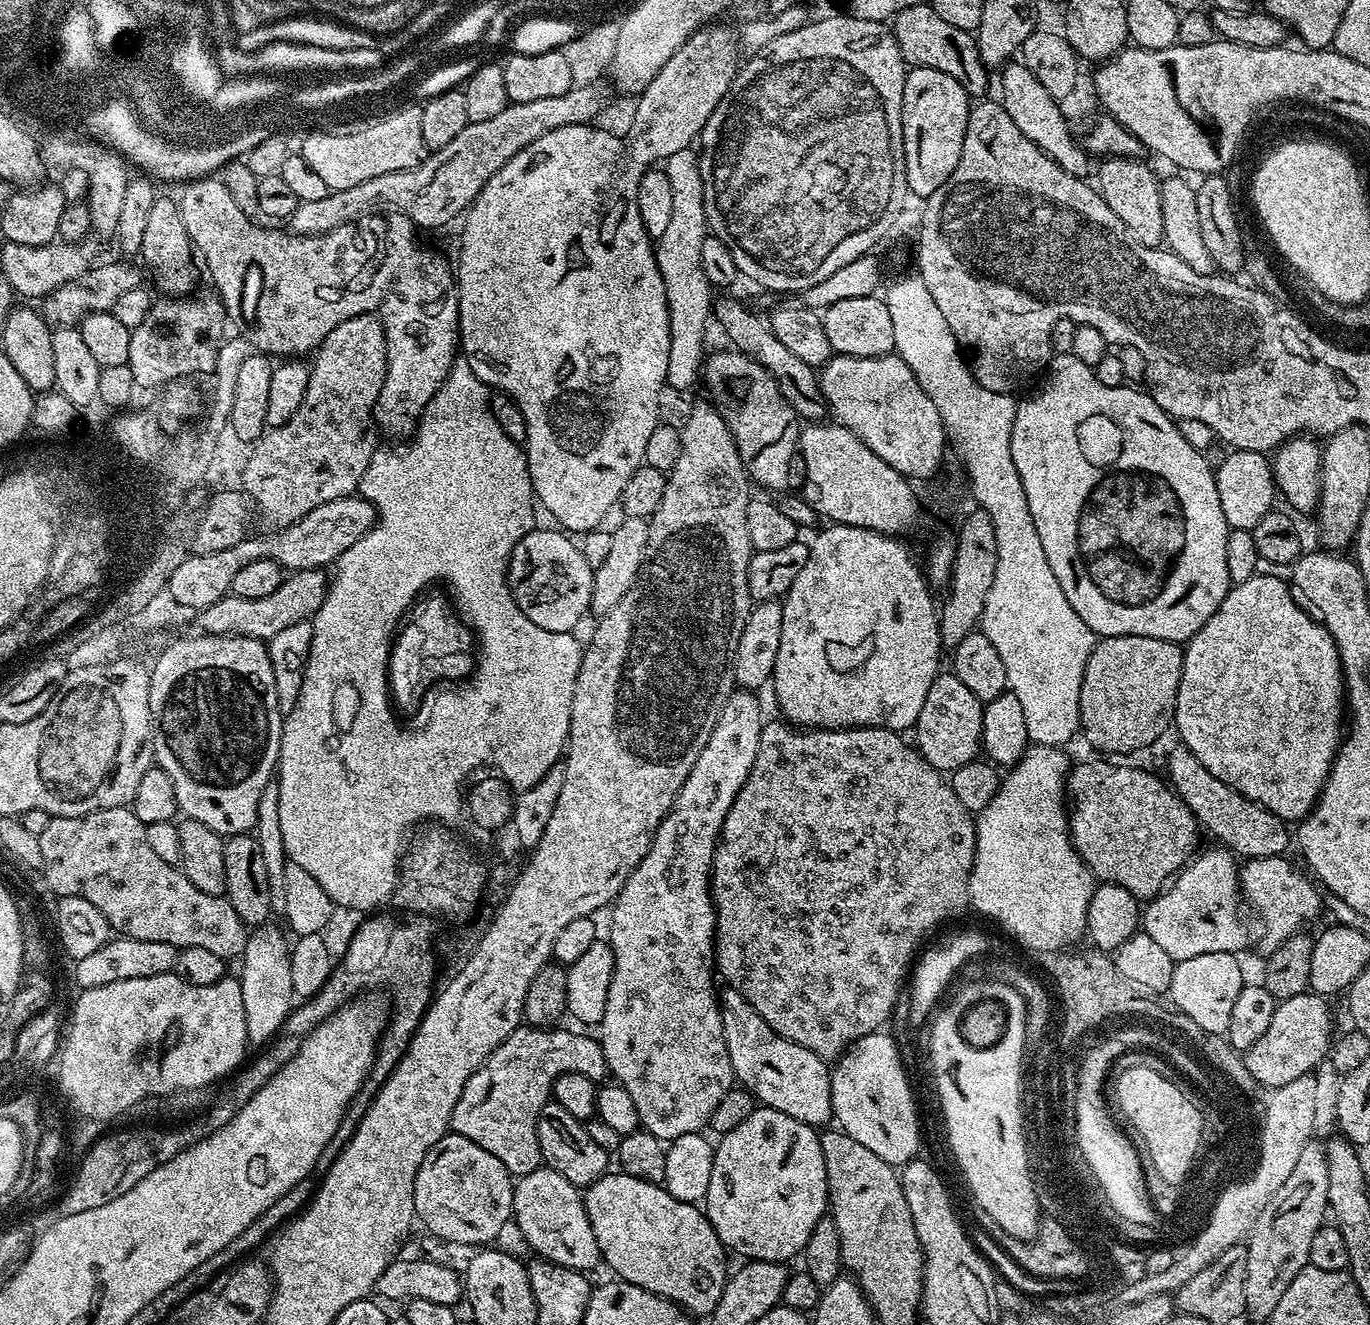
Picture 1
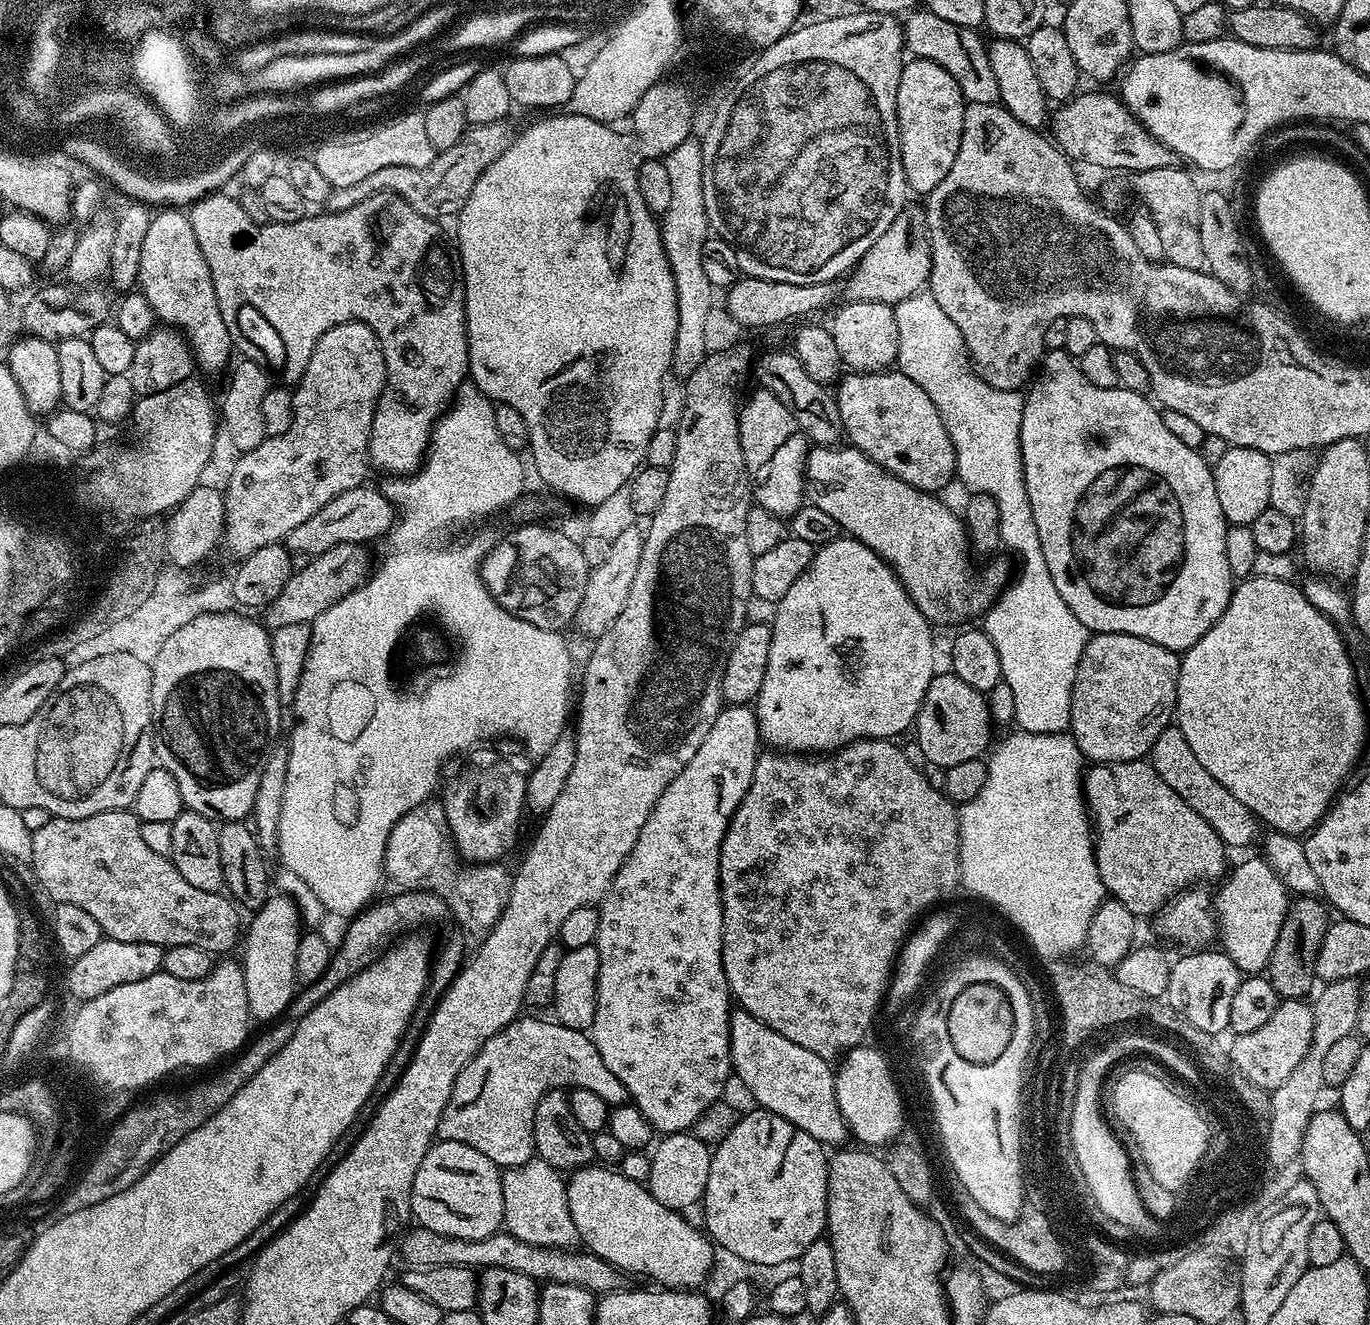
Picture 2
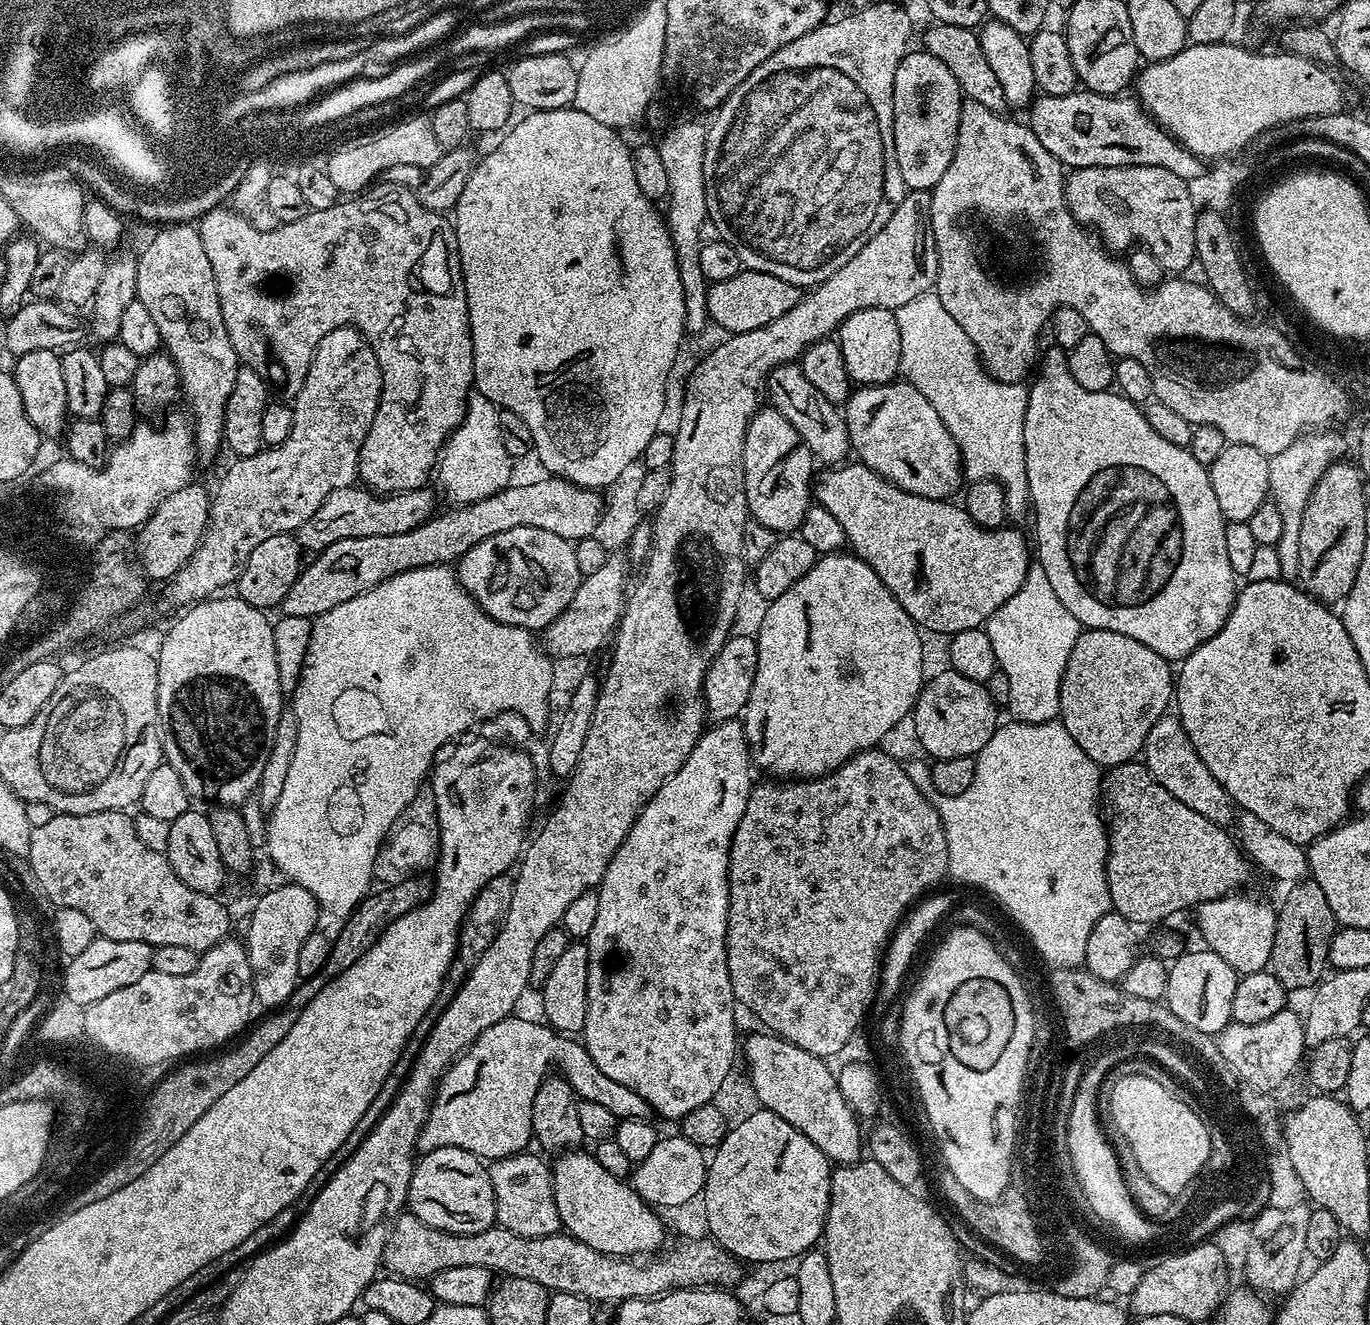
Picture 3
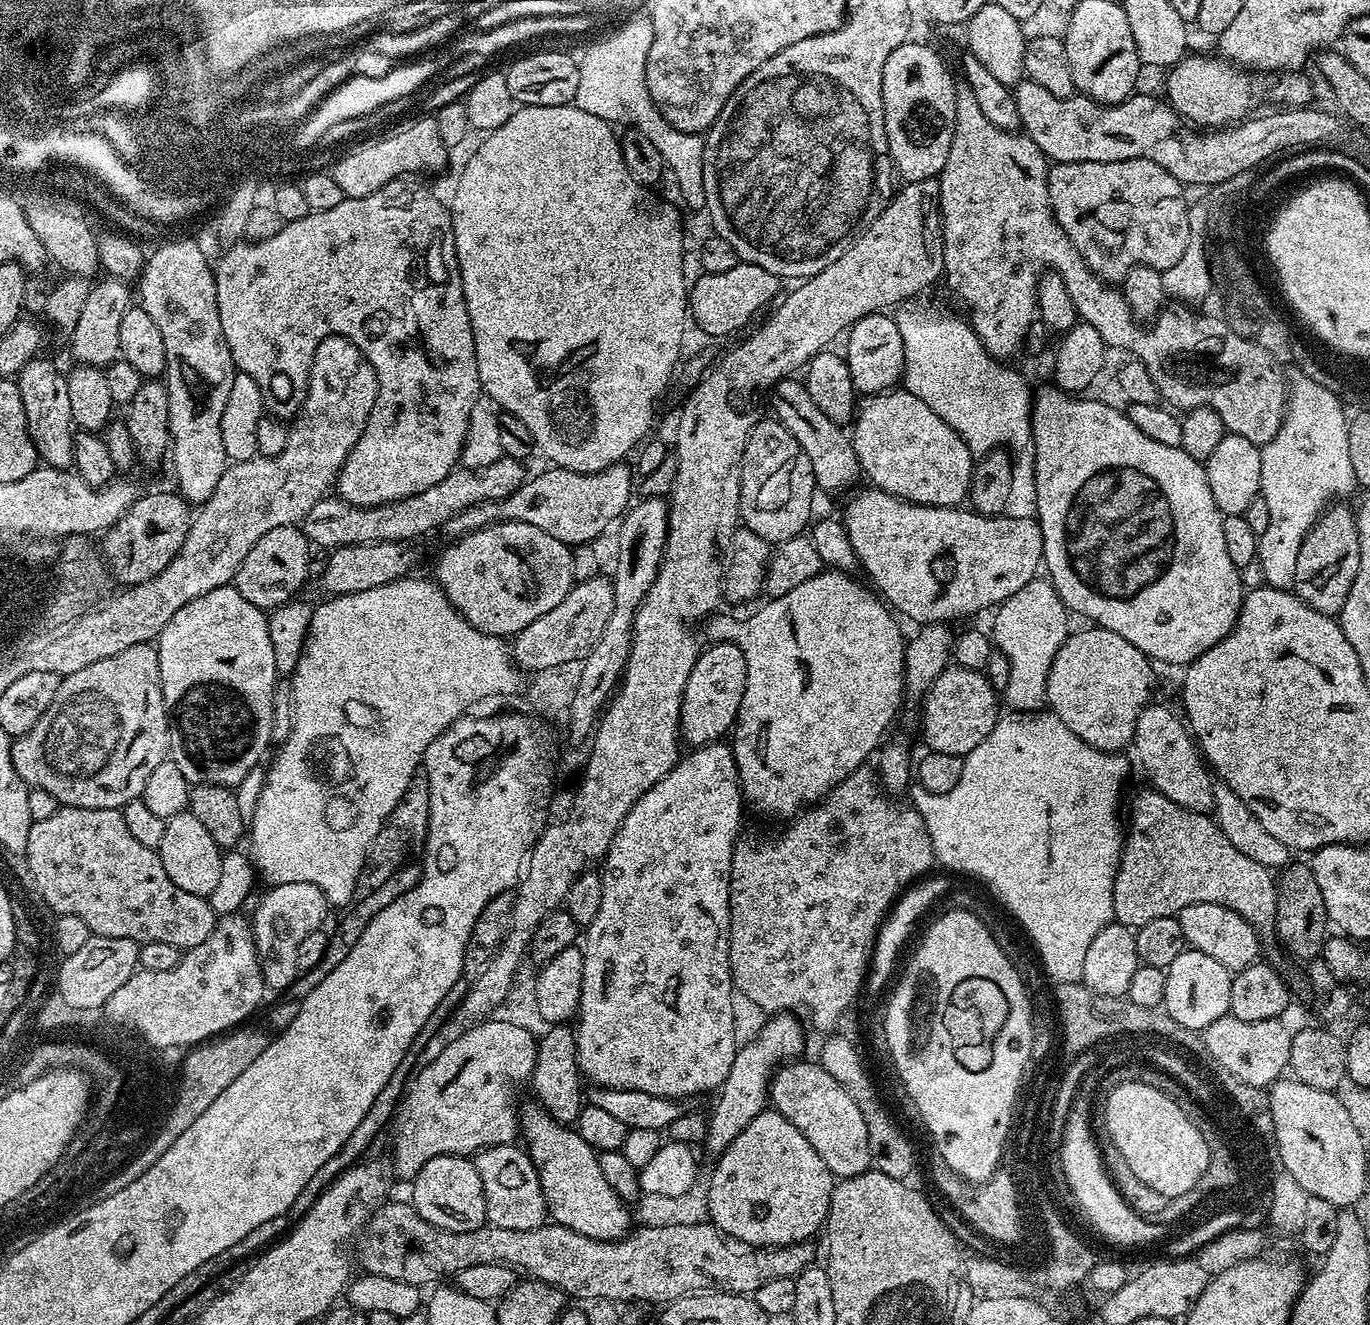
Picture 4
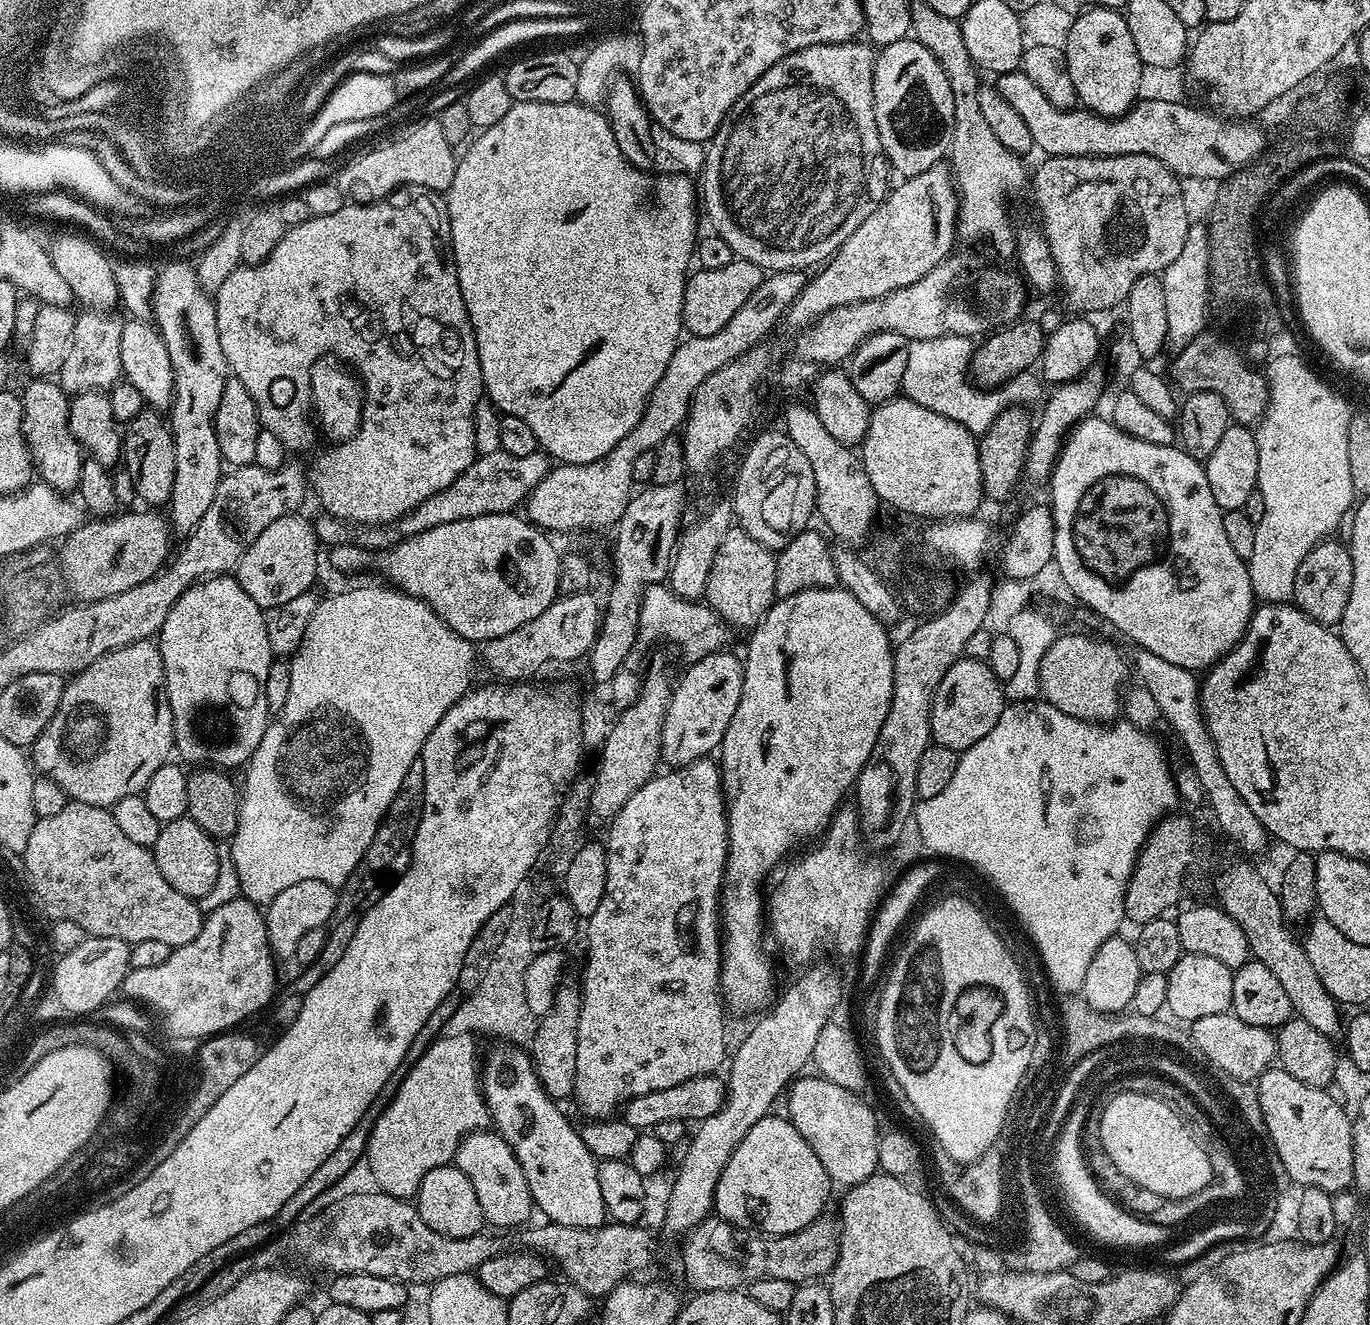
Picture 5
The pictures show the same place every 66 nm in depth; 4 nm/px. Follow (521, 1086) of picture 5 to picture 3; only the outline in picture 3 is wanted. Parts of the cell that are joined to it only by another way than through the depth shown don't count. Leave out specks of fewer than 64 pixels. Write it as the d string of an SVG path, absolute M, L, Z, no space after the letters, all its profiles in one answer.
M584 1150L561 1151L550 1164L554 1206L563 1231L602 1254L636 1258L654 1252L664 1242L663 1219L636 1193L631 1183L622 1182L621 1177L598 1166L591 1151L580 1151Z

